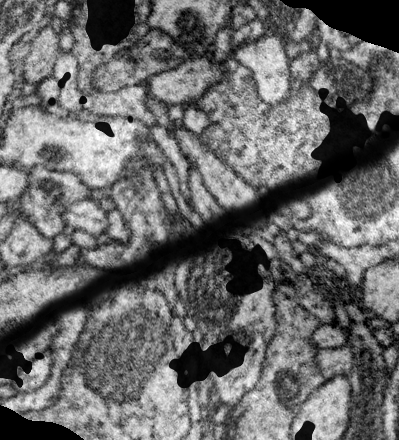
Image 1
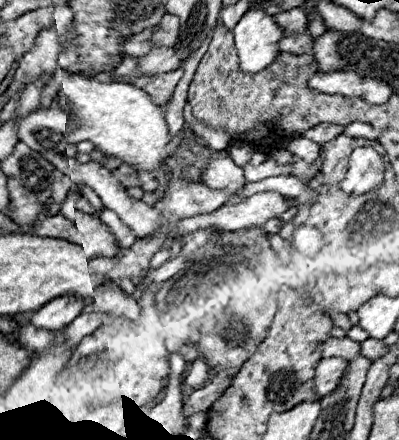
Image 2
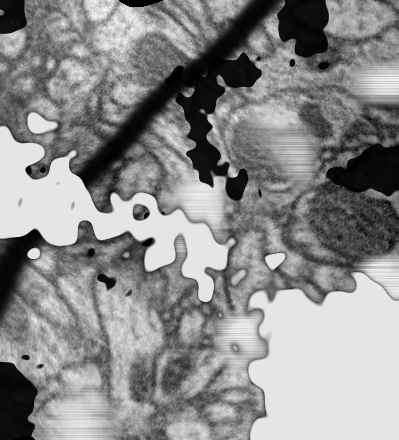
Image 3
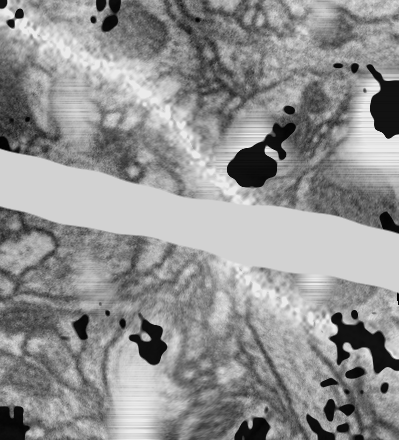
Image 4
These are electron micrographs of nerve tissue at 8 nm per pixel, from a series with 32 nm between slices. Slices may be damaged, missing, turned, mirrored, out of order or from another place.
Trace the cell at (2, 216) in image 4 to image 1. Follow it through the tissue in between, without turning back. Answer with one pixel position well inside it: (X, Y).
(301, 66)

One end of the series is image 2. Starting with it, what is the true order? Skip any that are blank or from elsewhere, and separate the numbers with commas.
2, 4, 3, 1

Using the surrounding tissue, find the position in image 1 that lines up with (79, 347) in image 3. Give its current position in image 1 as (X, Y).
(90, 87)

